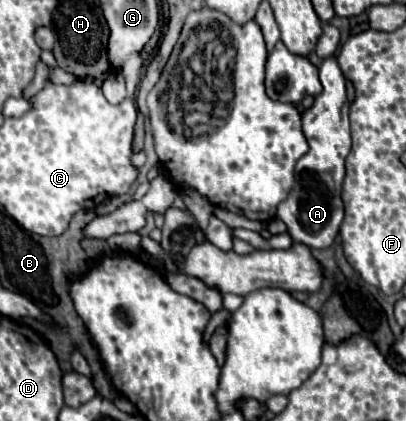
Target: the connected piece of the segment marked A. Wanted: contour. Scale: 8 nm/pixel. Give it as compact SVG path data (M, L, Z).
M325 58L319 66L323 92L301 116L303 134L309 142L309 152L295 166L295 186L289 196L277 206L277 218L287 226L287 234L295 244L309 248L329 248L343 222L341 182L345 176L345 156L351 150L349 132L349 102L345 94L345 78L335 58Z

